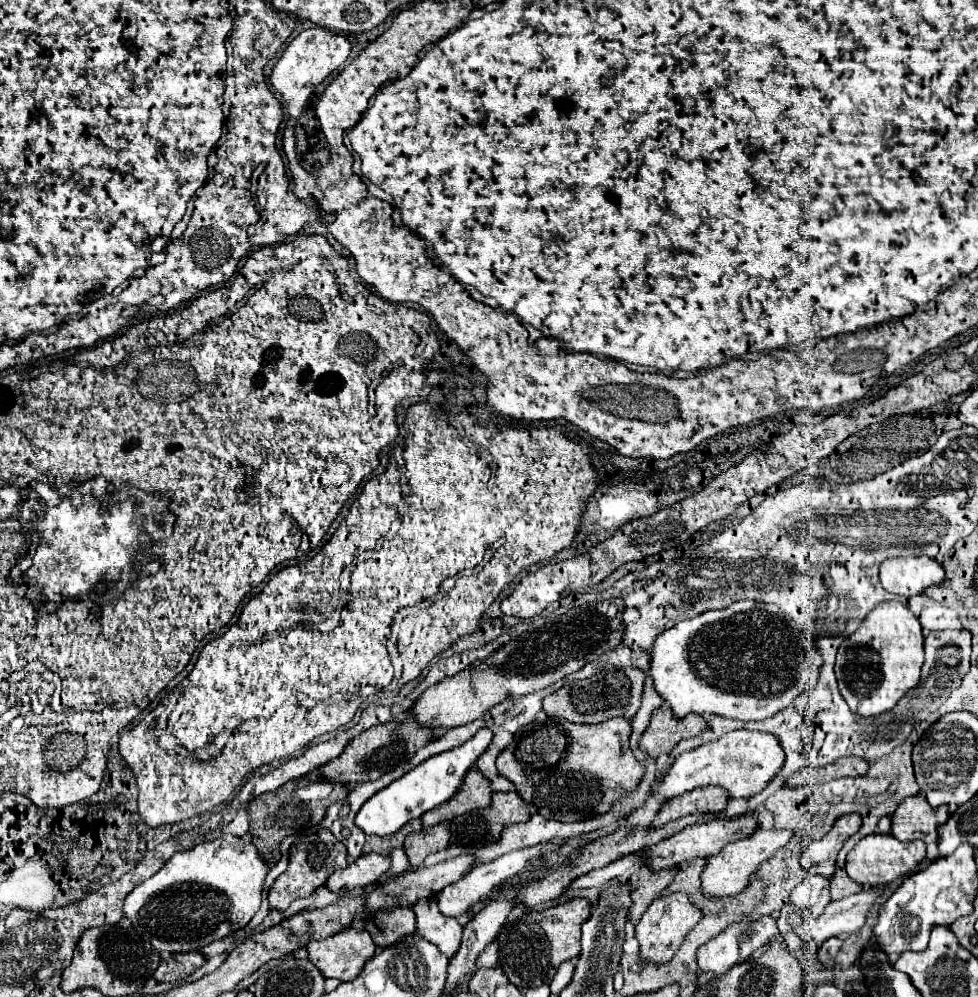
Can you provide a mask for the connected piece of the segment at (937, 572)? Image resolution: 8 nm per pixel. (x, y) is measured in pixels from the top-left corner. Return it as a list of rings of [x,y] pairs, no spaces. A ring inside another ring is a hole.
[[[926,555],[910,559],[886,559],[880,567],[880,581],[886,591],[902,597],[914,597],[928,587],[942,585],[946,573],[936,559]]]

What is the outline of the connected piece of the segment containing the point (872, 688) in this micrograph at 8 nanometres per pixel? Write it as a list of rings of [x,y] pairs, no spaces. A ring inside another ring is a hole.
[[[900,601],[880,603],[858,627],[858,631],[844,639],[836,657],[836,677],[840,695],[848,703],[850,711],[872,719],[888,713],[896,703],[918,685],[920,669],[924,663],[922,627],[916,615]]]

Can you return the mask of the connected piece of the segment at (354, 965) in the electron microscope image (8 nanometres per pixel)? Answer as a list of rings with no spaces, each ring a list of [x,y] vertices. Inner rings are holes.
[[[344,929],[338,935],[308,943],[310,961],[324,977],[352,981],[360,975],[366,961],[374,955],[376,945],[366,929]]]

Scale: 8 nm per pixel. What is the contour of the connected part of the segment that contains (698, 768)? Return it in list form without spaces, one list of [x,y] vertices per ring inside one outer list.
[[[730,731],[722,735],[718,741],[706,743],[694,751],[688,751],[680,755],[666,777],[658,783],[654,797],[658,799],[672,799],[686,791],[692,791],[696,787],[704,785],[720,785],[724,787],[732,797],[754,797],[762,789],[768,787],[768,783],[778,775],[778,771],[784,765],[784,751],[780,747],[780,741],[770,733],[758,733],[758,731]]]

